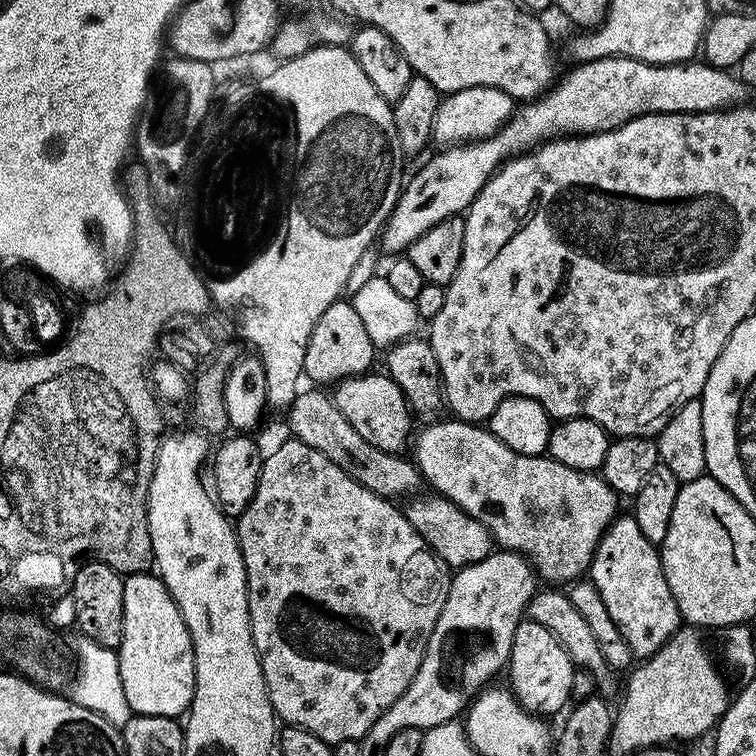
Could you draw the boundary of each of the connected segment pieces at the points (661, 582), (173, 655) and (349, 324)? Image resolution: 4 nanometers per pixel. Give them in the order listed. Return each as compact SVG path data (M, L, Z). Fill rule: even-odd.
M620 514L612 521L612 525L605 530L603 538L598 542L587 575L598 590L598 594L602 594L602 602L606 602L606 610L610 614L610 618L614 618L614 626L618 626L622 638L626 638L633 657L653 656L675 634L677 628L681 627L682 617L674 602L674 594L670 594L670 586L666 582L666 574L662 570L657 545L649 542L646 534L642 534L635 516Z
M138 572L134 576L127 577L124 581L124 633L122 634L121 644L118 649L120 659L122 687L126 694L126 700L129 703L131 711L137 716L142 714L154 714L155 716L170 716L180 718L187 713L189 706L194 698L194 690L196 689L196 659L194 658L194 650L192 649L192 639L188 633L186 622L182 618L182 614L178 610L178 606L174 602L174 598L168 593L168 587L159 575L149 574L148 572Z
M341 298L326 306L322 318L318 318L314 326L314 334L310 334L310 342L306 342L304 376L317 380L320 386L335 386L351 376L365 375L376 355L378 349L372 343L362 318L358 318L358 310L354 310L347 299Z

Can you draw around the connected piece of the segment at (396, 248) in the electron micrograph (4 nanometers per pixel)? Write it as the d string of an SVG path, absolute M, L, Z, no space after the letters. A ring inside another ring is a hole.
M608 56L600 57L594 61L586 61L584 63L577 63L572 66L568 73L561 75L559 79L553 83L552 87L544 93L543 96L536 97L535 100L529 100L527 102L521 103L519 107L515 109L512 116L509 117L507 123L501 125L501 127L492 136L488 136L484 139L473 140L471 142L465 143L455 143L451 146L444 146L439 149L440 153L437 156L432 156L416 173L409 175L407 177L406 183L400 189L400 197L396 203L396 208L391 214L388 215L388 220L384 224L382 229L382 244L384 240L384 248L388 252L396 252L392 254L403 253L409 245L413 243L419 236L426 234L426 230L430 230L430 226L434 226L438 222L442 222L446 218L455 216L457 214L463 213L467 209L468 205L471 204L472 199L476 197L482 190L482 186L486 186L486 182L495 174L496 169L500 167L501 163L506 160L512 159L513 156L519 156L549 140L554 140L557 138L571 138L574 136L579 136L581 134L591 134L593 132L609 132L614 130L618 126L622 126L626 122L630 122L634 118L639 116L645 116L646 114L678 114L679 112L718 112L725 108L731 108L733 106L739 105L740 100L746 95L746 89L743 84L740 83L739 79L731 71L716 68L714 65L707 62L687 62L681 64L647 64L644 61L635 60L632 57L626 56Z

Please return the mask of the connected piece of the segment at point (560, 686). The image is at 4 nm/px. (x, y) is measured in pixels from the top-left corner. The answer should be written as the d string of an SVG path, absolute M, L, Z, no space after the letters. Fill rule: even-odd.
M521 619L514 630L514 642L510 646L510 658L506 665L507 687L526 711L541 718L549 718L555 712L563 713L572 700L572 674L574 665L562 650L558 638L538 626L538 622Z

